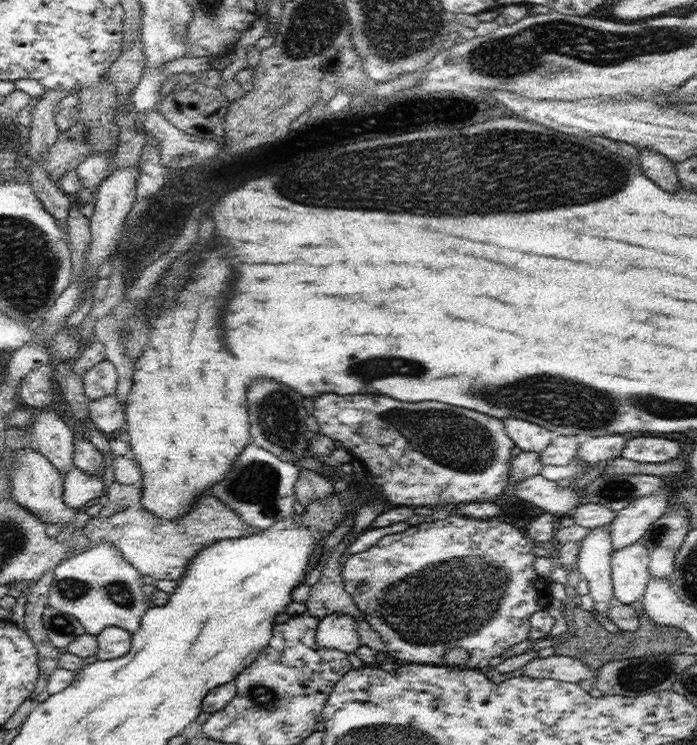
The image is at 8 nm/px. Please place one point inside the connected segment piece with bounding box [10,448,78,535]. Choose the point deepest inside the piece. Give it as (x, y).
(36, 484)

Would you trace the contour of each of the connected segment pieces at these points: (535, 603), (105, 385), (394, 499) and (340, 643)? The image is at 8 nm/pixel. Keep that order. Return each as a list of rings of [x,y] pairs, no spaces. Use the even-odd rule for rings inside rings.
[[[463,515],[448,516],[446,519],[422,522],[418,525],[409,526],[404,532],[383,536],[372,548],[366,549],[364,552],[352,554],[342,561],[342,578],[344,588],[356,606],[363,612],[363,618],[368,624],[379,632],[381,639],[385,642],[387,654],[393,656],[394,659],[400,658],[407,663],[438,665],[443,664],[444,652],[450,648],[466,648],[469,659],[465,668],[485,670],[489,668],[490,660],[518,644],[529,640],[529,630],[531,627],[530,617],[534,612],[545,610],[551,600],[549,580],[543,578],[536,573],[534,569],[534,559],[536,556],[532,553],[532,547],[536,546],[524,531],[516,528],[500,518],[474,518],[464,517]]]
[[[104,359],[84,374],[84,389],[91,400],[115,394],[118,374],[113,364]]]
[[[336,393],[318,395],[312,414],[319,424],[319,432],[342,442],[353,458],[362,462],[368,484],[376,486],[380,496],[392,506],[436,509],[438,505],[496,498],[509,482],[515,444],[505,431],[503,420],[495,416],[438,401],[403,403],[390,395],[342,396]]]
[[[333,612],[320,619],[315,639],[324,648],[335,648],[348,654],[355,653],[362,645],[356,621],[355,617],[346,612]]]

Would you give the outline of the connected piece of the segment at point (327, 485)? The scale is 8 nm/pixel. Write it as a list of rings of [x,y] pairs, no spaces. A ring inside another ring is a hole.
[[[302,467],[299,470],[294,490],[295,498],[307,509],[313,500],[325,499],[334,491],[334,487],[332,487],[332,481],[324,474]]]

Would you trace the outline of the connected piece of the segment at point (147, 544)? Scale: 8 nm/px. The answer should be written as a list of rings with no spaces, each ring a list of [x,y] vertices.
[[[113,481],[107,488],[106,498],[110,506],[110,516],[104,518],[92,518],[85,524],[84,534],[87,545],[84,551],[90,550],[99,544],[109,542],[115,549],[143,576],[152,576],[157,580],[177,580],[183,577],[189,562],[203,548],[209,547],[222,539],[235,539],[245,537],[246,528],[238,513],[234,509],[224,505],[224,502],[216,496],[206,496],[206,492],[198,498],[198,504],[194,504],[194,510],[188,511],[188,516],[182,516],[178,520],[162,520],[154,514],[150,514],[142,506],[143,487],[140,484],[124,485]]]

